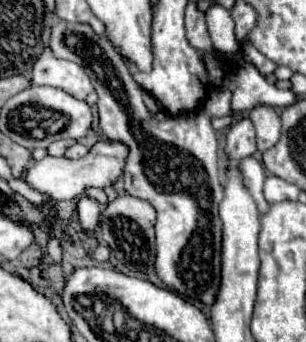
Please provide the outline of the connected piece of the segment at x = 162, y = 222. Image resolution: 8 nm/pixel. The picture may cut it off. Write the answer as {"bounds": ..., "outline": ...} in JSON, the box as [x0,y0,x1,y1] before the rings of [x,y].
{"bounds":[49,21,231,305],"outline":[[[57,21],[51,29],[49,47],[55,57],[75,61],[87,71],[99,95],[97,109],[103,135],[111,141],[123,141],[131,149],[123,175],[125,191],[149,201],[157,211],[157,275],[173,291],[211,305],[221,271],[217,205],[223,197],[223,187],[217,169],[217,139],[209,117],[229,115],[231,91],[213,89],[203,105],[203,113],[179,115],[171,117],[171,123],[161,123],[145,107],[143,89],[131,77],[125,61],[89,25]]]}

